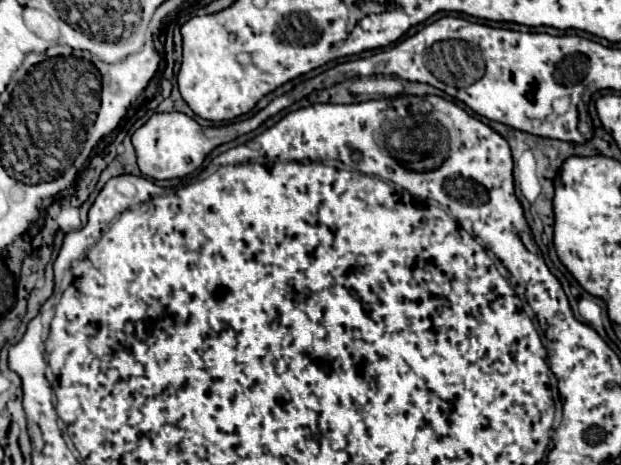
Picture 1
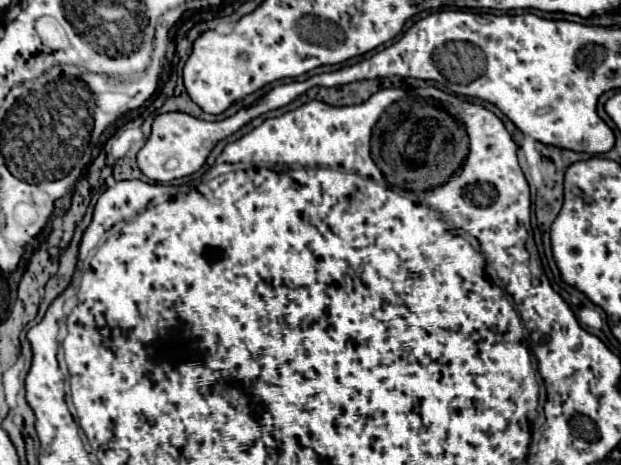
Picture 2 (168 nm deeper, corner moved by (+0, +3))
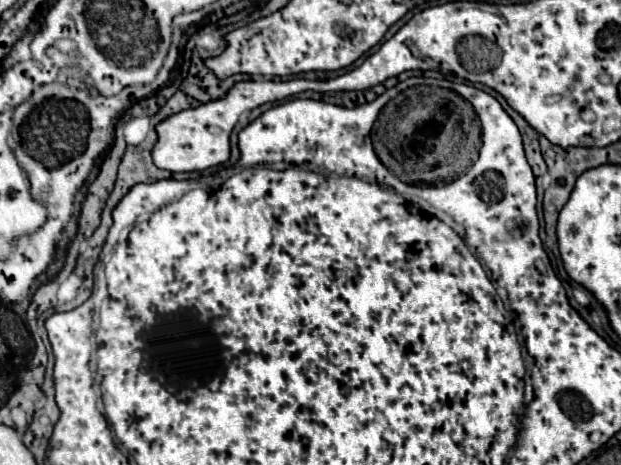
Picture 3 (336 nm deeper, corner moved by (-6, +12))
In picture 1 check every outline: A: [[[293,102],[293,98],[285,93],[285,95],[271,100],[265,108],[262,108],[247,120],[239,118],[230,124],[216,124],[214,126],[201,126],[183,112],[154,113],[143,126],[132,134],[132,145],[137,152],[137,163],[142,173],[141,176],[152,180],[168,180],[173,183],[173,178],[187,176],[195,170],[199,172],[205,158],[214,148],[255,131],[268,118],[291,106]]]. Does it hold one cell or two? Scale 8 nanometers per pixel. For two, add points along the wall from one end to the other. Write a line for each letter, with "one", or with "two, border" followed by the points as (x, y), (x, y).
A: one

